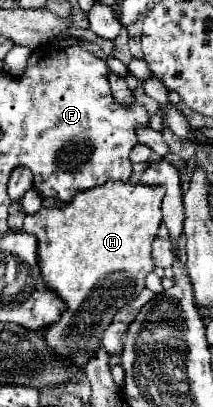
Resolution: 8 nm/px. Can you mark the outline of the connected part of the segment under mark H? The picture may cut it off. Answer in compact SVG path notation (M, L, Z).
M110 181L90 191L80 191L70 203L58 207L42 207L38 213L24 217L24 231L38 237L38 257L44 281L64 299L68 309L64 311L60 323L44 329L44 339L60 355L68 355L76 365L86 365L94 355L104 331L112 323L116 309L136 299L146 287L146 275L154 269L152 243L156 239L158 227L162 223L162 199L164 187L144 185L144 183L118 183Z

